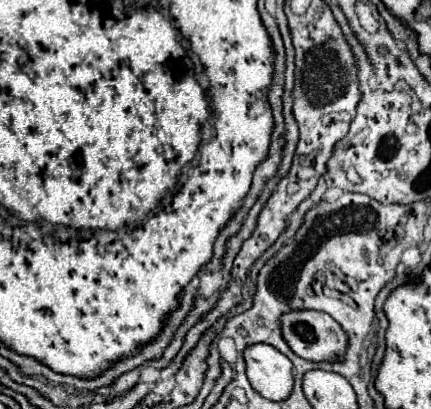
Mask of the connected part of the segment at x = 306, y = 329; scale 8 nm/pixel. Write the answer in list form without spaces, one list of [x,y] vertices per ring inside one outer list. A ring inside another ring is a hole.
[[[304,310],[304,312],[288,312],[280,318],[282,322],[282,334],[288,340],[290,348],[310,362],[338,362],[344,360],[346,348],[348,348],[348,336],[342,330],[342,326],[328,316],[326,312],[316,310]]]

